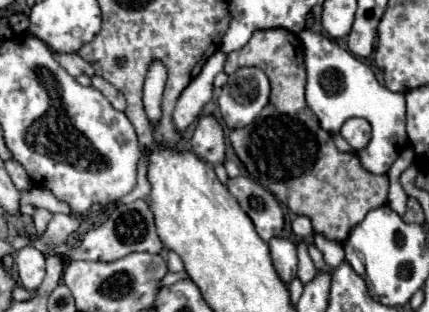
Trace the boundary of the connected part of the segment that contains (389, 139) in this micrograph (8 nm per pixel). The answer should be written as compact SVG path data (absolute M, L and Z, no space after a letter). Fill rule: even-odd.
M306 28L304 32L300 32L300 40L304 44L308 108L318 116L322 128L330 134L338 132L340 126L352 116L368 118L372 126L372 138L368 145L358 152L358 157L363 167L372 174L386 174L398 154L408 144L404 94L392 92L384 84L380 84L374 72L364 62L360 62L356 56L338 46L328 36Z

